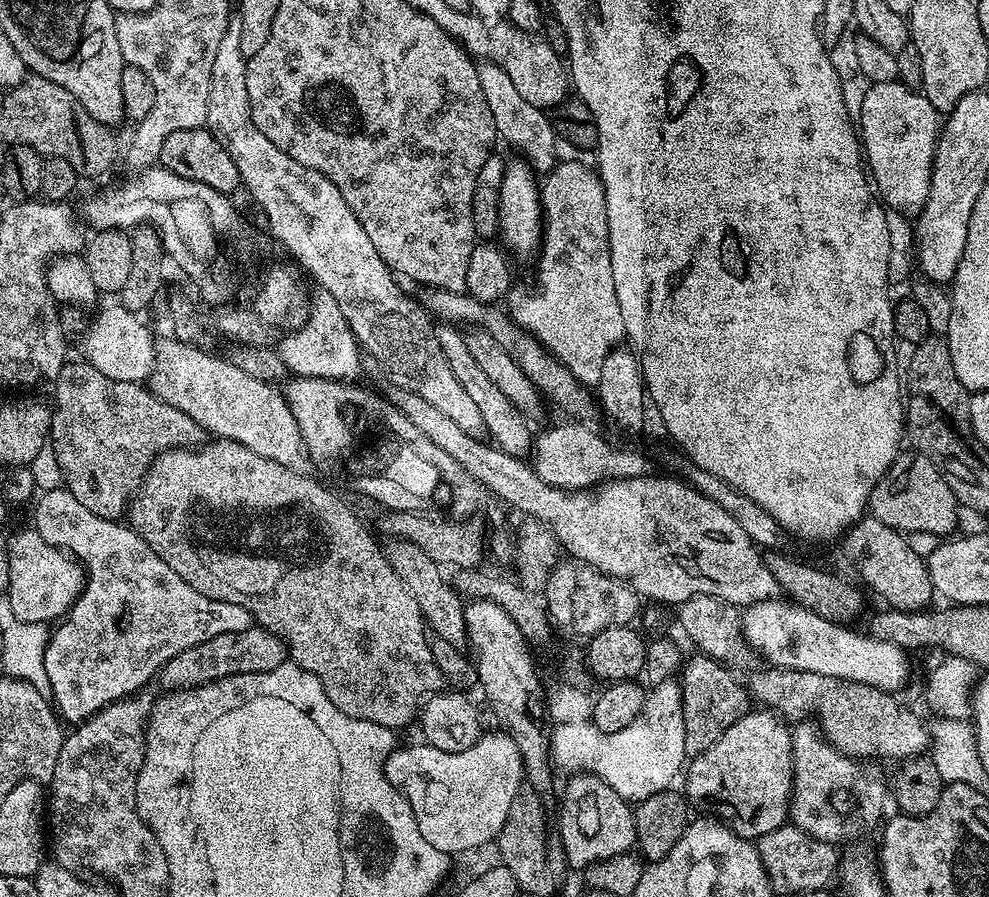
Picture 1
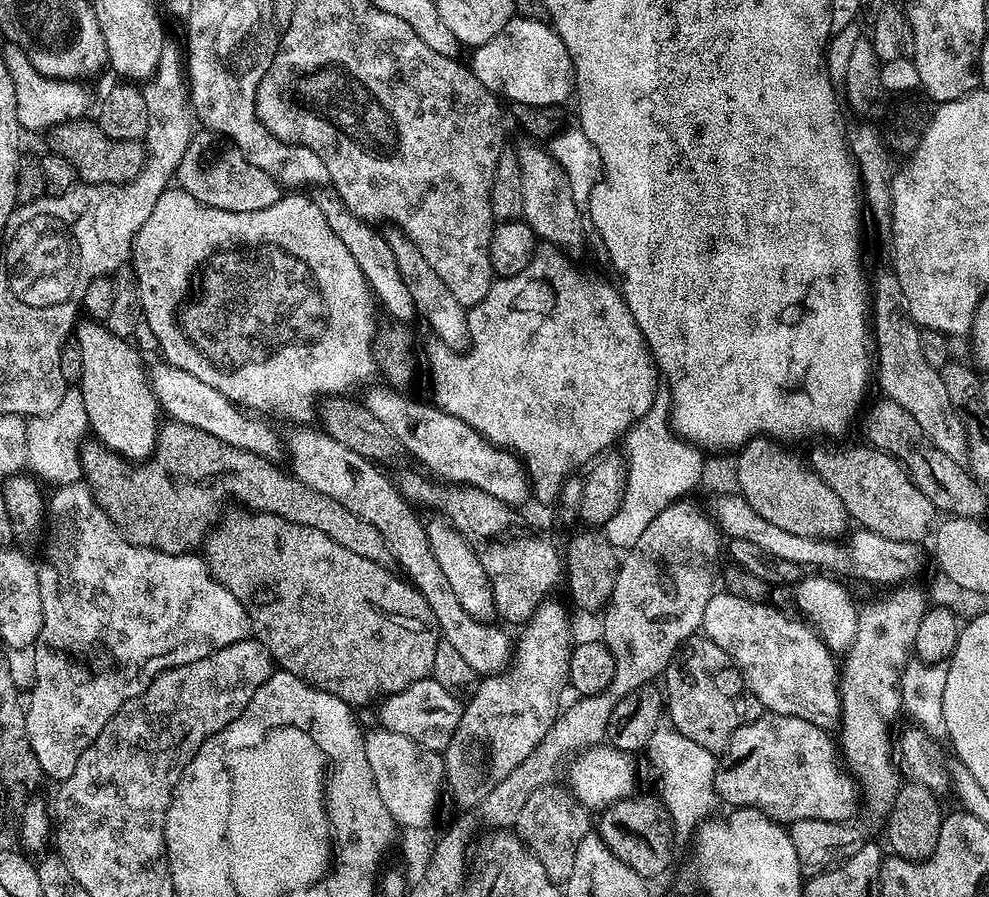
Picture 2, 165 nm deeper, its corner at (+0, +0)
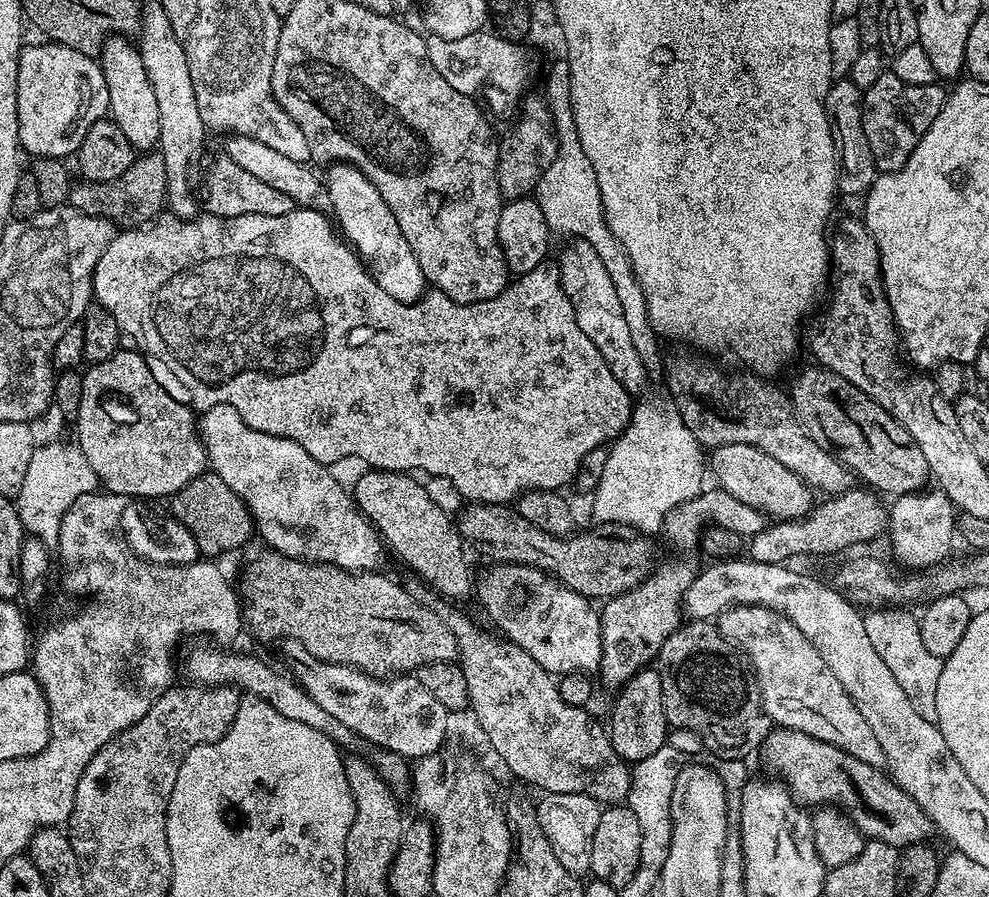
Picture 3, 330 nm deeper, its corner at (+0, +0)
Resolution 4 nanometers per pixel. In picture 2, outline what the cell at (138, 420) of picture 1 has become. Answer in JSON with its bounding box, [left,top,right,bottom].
[78,422,390,562]

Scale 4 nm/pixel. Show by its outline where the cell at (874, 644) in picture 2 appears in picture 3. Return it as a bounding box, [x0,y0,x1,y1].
[886,490,958,570]

